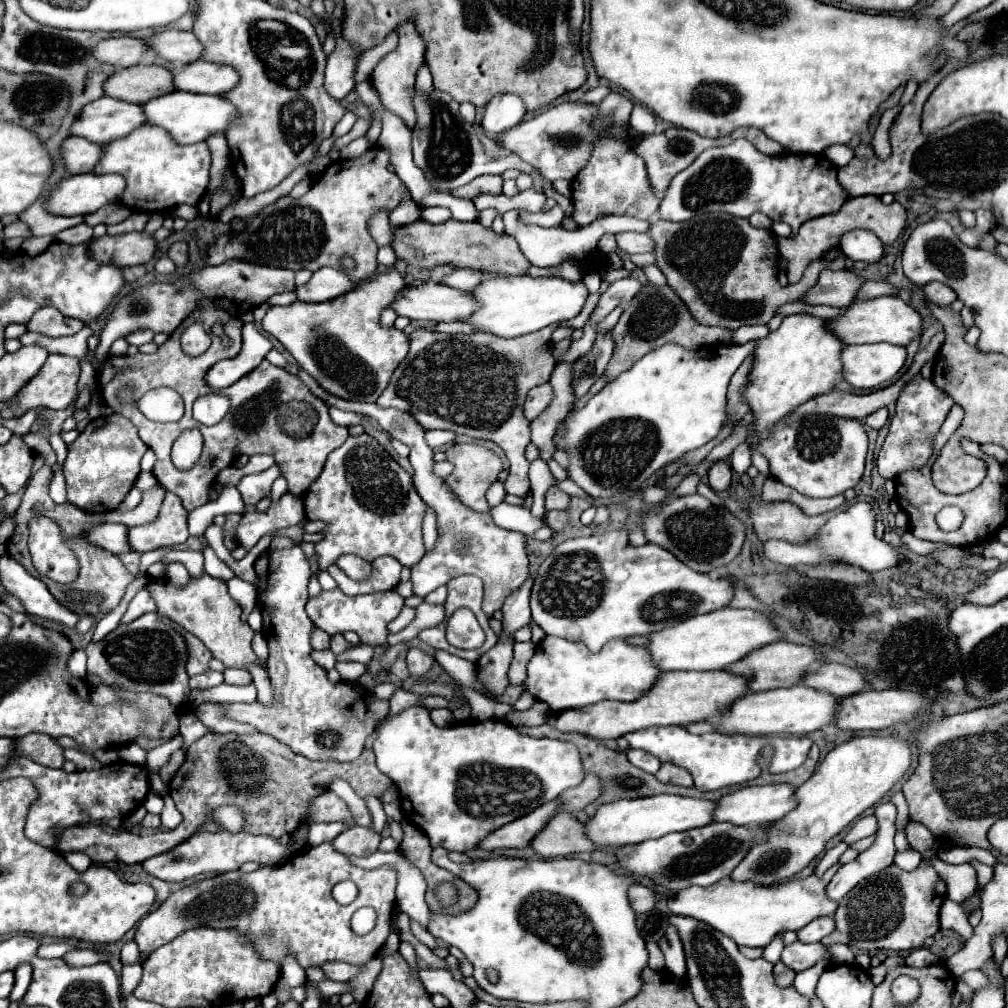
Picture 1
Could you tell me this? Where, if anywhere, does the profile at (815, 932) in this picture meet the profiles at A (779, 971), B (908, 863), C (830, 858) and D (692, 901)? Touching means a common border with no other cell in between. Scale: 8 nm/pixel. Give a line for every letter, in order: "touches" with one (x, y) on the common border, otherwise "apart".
A: apart
B: apart
C: apart
D: touches (814, 920)

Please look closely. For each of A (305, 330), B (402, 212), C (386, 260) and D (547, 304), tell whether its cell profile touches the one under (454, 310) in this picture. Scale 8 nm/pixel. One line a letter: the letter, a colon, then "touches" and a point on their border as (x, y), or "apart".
A: touches (396, 294)
B: apart
C: apart
D: touches (479, 304)

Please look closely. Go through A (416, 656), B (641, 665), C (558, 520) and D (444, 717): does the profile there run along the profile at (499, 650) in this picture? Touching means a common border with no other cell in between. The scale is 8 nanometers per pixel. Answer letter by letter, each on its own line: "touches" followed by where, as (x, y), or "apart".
A: apart
B: touches (502, 694)
C: apart
D: apart

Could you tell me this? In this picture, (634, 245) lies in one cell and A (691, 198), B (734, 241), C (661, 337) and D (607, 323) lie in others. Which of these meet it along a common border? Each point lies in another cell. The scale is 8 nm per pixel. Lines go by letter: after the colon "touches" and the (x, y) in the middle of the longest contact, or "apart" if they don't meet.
A: apart
B: touches (653, 240)
C: apart
D: apart

